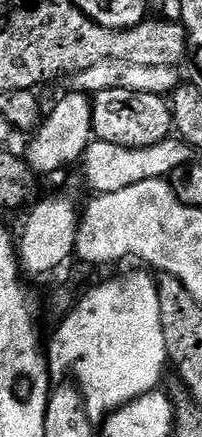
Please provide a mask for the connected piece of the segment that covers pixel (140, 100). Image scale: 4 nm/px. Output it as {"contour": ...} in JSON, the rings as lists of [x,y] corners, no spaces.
{"contour":[[[105,90],[94,93],[92,106],[94,139],[113,142],[113,146],[148,148],[172,135],[171,105],[157,94],[141,94],[133,90]]]}

